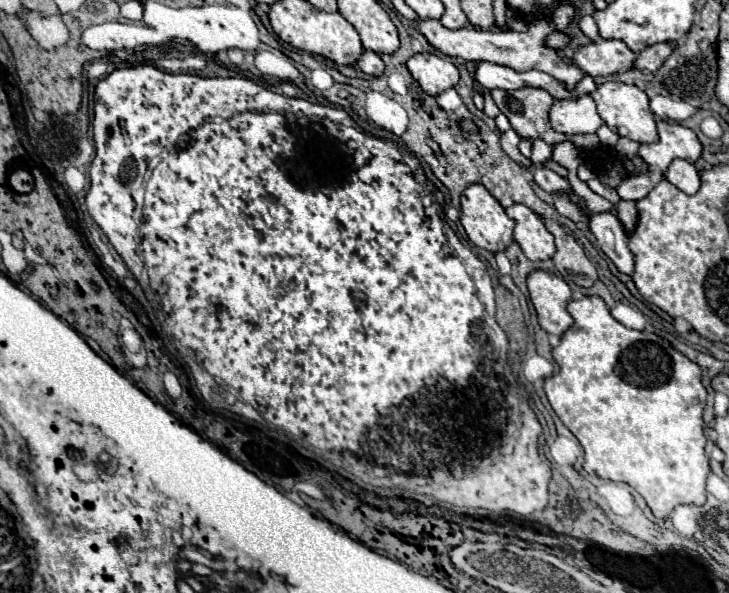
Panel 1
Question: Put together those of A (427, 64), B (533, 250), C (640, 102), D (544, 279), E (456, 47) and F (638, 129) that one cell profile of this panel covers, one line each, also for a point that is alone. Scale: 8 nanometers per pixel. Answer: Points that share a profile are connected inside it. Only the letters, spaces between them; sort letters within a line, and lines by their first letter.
A
B
C F
D
E

